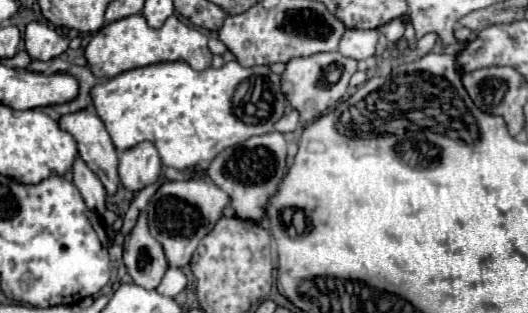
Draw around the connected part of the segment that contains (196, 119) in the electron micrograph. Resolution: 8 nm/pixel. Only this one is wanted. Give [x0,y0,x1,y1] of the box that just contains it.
[93,60,287,170]

